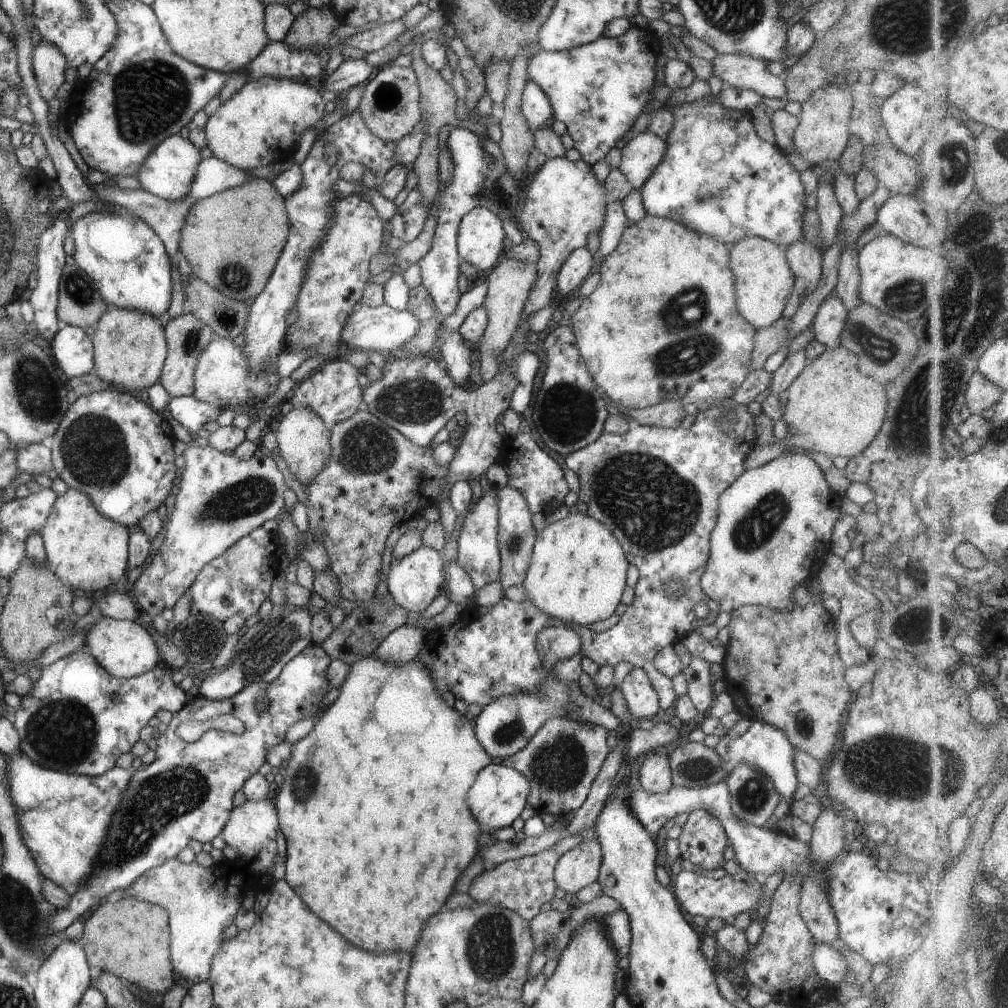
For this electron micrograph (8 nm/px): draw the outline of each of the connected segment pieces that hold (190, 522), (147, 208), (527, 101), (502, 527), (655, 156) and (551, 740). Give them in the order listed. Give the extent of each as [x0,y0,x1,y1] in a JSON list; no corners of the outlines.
[[127,442,286,618],[93,181,195,258],[520,79,553,132],[493,485,537,590],[618,131,666,189],[501,717,608,817]]

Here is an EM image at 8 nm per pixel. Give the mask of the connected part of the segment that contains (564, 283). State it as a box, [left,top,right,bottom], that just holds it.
[554,247,593,295]

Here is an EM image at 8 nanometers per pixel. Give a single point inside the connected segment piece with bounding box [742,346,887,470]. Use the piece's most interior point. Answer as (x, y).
(831, 408)

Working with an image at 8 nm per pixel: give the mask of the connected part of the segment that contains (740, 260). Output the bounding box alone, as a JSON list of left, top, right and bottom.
[729,237,794,329]

